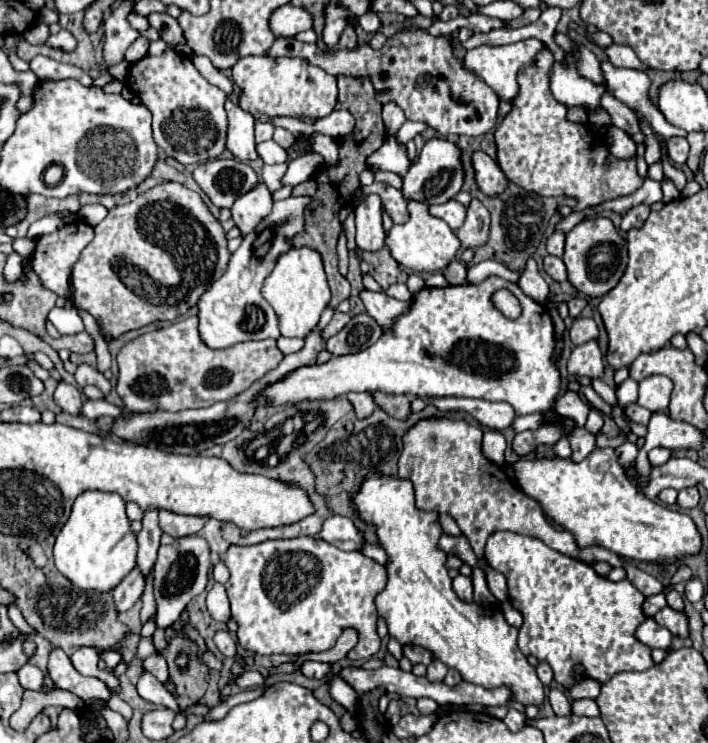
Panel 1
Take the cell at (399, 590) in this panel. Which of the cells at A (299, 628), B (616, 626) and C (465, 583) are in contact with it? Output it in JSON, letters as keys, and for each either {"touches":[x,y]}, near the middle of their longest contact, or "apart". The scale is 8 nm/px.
{"A":{"touches":[381,590]},"B":{"touches":[518,645]},"C":{"touches":[459,596]}}

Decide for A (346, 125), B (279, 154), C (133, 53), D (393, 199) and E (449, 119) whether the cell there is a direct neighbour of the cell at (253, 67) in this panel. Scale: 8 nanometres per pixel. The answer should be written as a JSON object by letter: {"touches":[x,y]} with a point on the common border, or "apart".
{"A":{"touches":[325,116]},"B":"apart","C":"apart","D":"apart","E":{"touches":[303,59]}}

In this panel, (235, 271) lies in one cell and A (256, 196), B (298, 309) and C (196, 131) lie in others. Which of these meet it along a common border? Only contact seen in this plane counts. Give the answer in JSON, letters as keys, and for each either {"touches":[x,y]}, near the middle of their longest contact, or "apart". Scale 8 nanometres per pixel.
{"A":{"touches":[260,219]},"B":{"touches":[266,299]},"C":"apart"}

